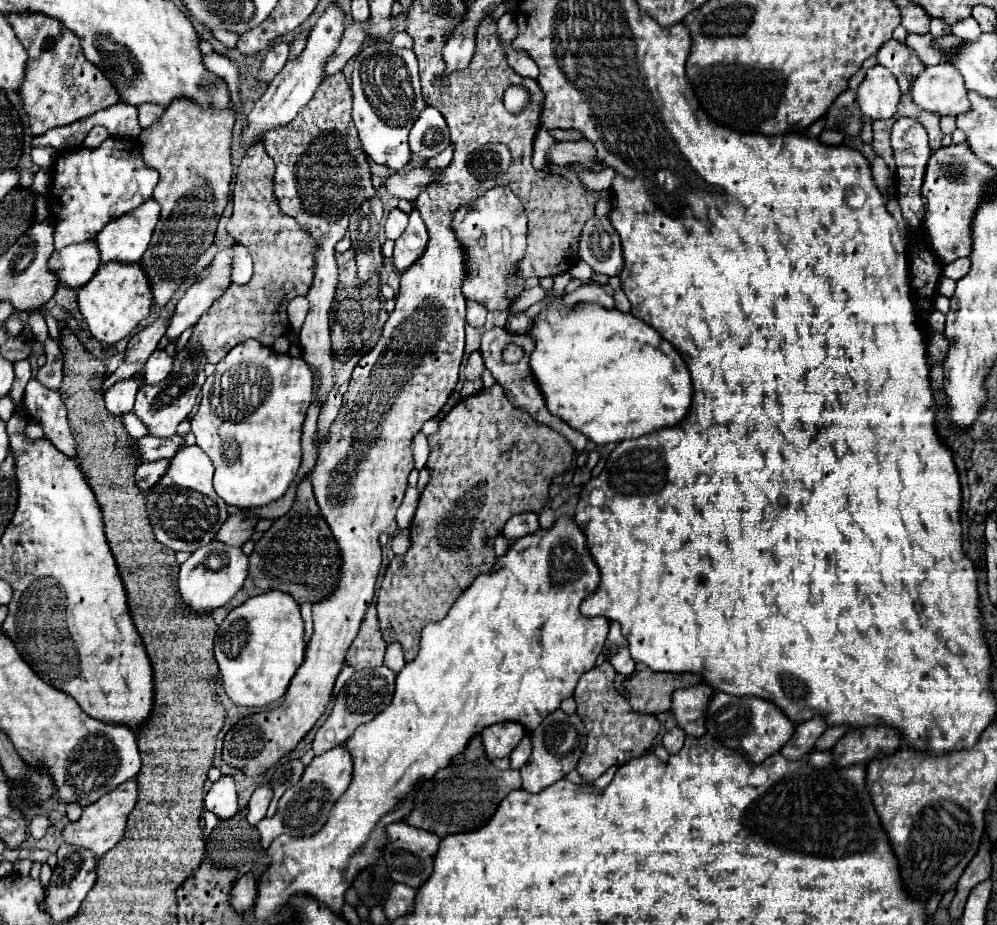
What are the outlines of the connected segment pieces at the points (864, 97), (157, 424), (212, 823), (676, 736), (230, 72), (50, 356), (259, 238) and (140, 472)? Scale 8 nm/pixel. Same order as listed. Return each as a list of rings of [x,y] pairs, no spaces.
[[[875,65],[867,71],[863,83],[857,89],[857,101],[865,117],[889,119],[897,111],[901,91],[891,71],[883,65]]]
[[[187,343],[185,349],[177,355],[173,371],[169,373],[169,377],[165,381],[161,381],[159,385],[143,385],[137,393],[135,405],[133,405],[133,413],[141,419],[141,423],[147,427],[151,437],[159,437],[159,439],[169,439],[177,433],[177,425],[187,419],[187,415],[191,413],[197,393],[201,391],[203,383],[205,383],[205,361],[203,361],[203,353],[199,353],[199,349],[191,349],[191,345]]]
[[[205,807],[201,811],[201,816],[206,821],[206,825],[203,829],[203,838],[206,841],[207,839],[209,839],[211,831],[213,831],[213,829],[217,826],[219,818],[213,813],[210,813]]]
[[[673,727],[671,731],[667,731],[663,735],[663,747],[667,749],[669,755],[679,753],[679,749],[683,747],[683,741],[685,741],[685,733],[679,727]]]
[[[211,53],[211,55],[205,55],[203,57],[203,63],[213,71],[217,73],[217,77],[223,77],[231,89],[231,95],[233,95],[233,105],[235,105],[235,111],[241,111],[241,103],[239,103],[239,85],[237,85],[237,77],[239,77],[239,71],[237,71],[237,65],[223,57],[223,55],[217,55],[217,53]]]
[[[51,337],[45,343],[45,355],[47,363],[37,371],[37,379],[49,389],[59,389],[63,381],[63,357],[59,345]]]
[[[262,141],[247,150],[237,169],[233,187],[233,215],[227,223],[227,233],[249,249],[255,263],[255,273],[247,285],[231,283],[193,327],[191,343],[201,345],[201,351],[211,365],[221,361],[225,353],[233,349],[233,345],[247,339],[257,339],[259,343],[271,347],[275,339],[287,333],[287,301],[305,295],[311,285],[311,237],[307,237],[307,233],[303,233],[303,229],[299,229],[291,217],[279,213],[273,197],[273,173],[275,165]]]
[[[167,459],[153,461],[153,463],[139,463],[137,471],[135,471],[137,487],[143,493],[147,493],[147,489],[151,489],[151,485],[155,485],[159,481],[159,477],[163,477],[163,471],[167,471]]]

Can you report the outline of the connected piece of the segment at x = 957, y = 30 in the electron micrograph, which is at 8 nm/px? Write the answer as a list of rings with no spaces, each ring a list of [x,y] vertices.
[[[969,17],[969,19],[965,19],[965,21],[957,23],[957,25],[953,25],[953,27],[951,27],[951,31],[953,31],[955,35],[959,35],[961,39],[965,39],[965,41],[979,39],[979,35],[981,35],[979,23],[977,23],[973,17]]]

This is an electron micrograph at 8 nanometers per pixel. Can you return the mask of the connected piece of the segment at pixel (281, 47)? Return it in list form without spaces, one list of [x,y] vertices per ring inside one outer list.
[[[287,41],[275,43],[275,45],[269,49],[269,53],[267,53],[265,61],[263,61],[259,79],[261,79],[263,83],[269,83],[269,81],[279,73],[279,69],[283,69],[283,65],[287,63],[287,55],[289,55],[289,43],[287,43]]]

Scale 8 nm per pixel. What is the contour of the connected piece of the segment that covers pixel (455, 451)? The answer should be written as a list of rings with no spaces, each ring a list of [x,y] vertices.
[[[491,385],[491,387],[487,387],[487,389],[481,389],[481,391],[475,393],[475,395],[469,395],[469,397],[465,397],[465,399],[461,399],[461,401],[441,419],[439,431],[429,437],[429,449],[431,449],[431,455],[429,455],[429,461],[427,461],[427,469],[429,469],[429,475],[431,475],[431,477],[429,477],[429,483],[427,483],[427,487],[423,489],[423,493],[421,493],[421,497],[419,497],[419,507],[417,507],[417,511],[415,511],[415,517],[413,517],[411,527],[409,527],[409,531],[411,531],[411,547],[407,549],[407,553],[397,555],[397,557],[389,563],[389,567],[387,567],[387,571],[385,571],[385,577],[383,577],[383,583],[381,583],[381,589],[379,589],[379,597],[377,597],[377,617],[379,617],[381,633],[383,633],[383,637],[385,637],[387,643],[393,643],[393,641],[399,641],[399,643],[401,643],[407,663],[411,663],[411,661],[417,657],[417,653],[419,653],[419,641],[421,641],[421,631],[423,631],[423,627],[425,627],[427,623],[441,621],[441,619],[447,615],[449,605],[453,605],[455,597],[457,597],[467,585],[471,585],[471,581],[473,581],[479,573],[487,573],[487,571],[493,567],[493,563],[495,563],[493,541],[501,535],[503,525],[507,523],[507,519],[513,517],[513,515],[517,515],[517,513],[525,513],[525,511],[541,513],[541,511],[547,507],[547,501],[549,501],[549,485],[551,485],[553,477],[559,475],[559,473],[565,473],[567,469],[571,469],[573,459],[575,459],[575,449],[571,447],[571,443],[569,443],[561,433],[557,433],[555,429],[551,429],[551,427],[547,427],[547,425],[543,425],[543,423],[533,421],[527,413],[515,409],[515,407],[507,401],[507,397],[505,397],[505,393],[503,393],[503,389],[501,389],[499,385]]]

